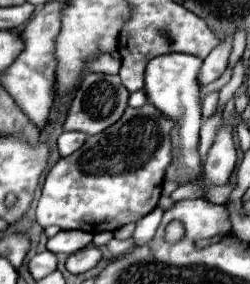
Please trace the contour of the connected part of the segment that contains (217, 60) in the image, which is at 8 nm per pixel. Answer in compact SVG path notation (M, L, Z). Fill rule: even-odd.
M229 36L203 60L203 66L201 66L199 76L197 76L199 86L205 86L205 84L217 80L225 72L227 58L229 58L229 52L231 52L231 44L233 44L233 38Z

